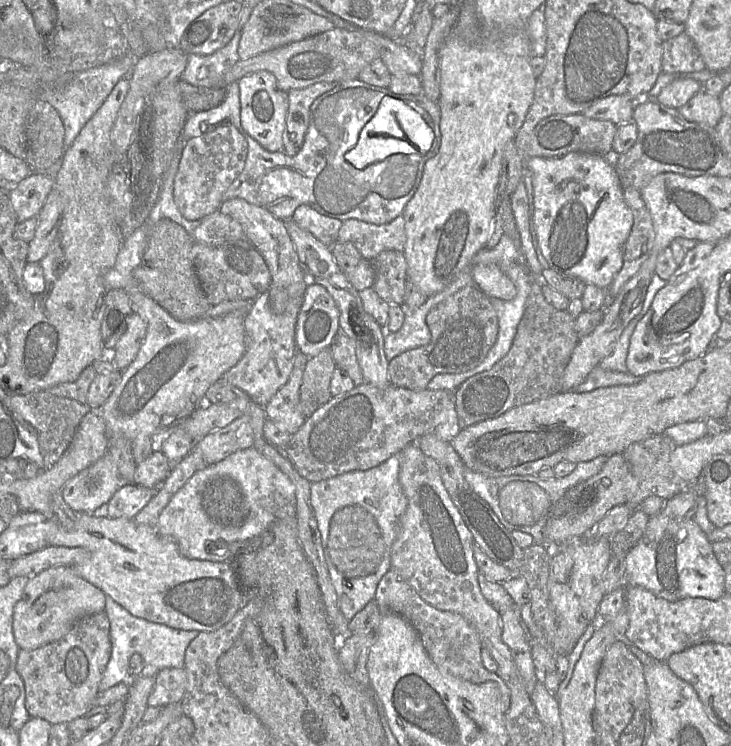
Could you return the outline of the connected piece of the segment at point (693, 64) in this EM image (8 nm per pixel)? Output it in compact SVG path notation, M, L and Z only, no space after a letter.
M685 33L662 43L662 72L699 72L706 65L692 39Z

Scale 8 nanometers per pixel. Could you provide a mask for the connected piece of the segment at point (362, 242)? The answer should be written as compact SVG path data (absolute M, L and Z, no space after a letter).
M403 214L389 223L376 225L347 219L339 230L337 242L351 242L366 260L373 260L385 250L403 251L406 243Z

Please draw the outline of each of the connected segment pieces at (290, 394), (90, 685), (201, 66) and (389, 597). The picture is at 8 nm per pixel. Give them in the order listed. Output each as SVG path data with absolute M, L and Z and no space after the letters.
M297 352L289 380L264 407L267 419L290 435L294 435L307 419L301 411L300 387L308 358Z
M103 611L79 619L70 631L57 641L32 650L19 650L16 671L24 683L25 708L30 717L42 718L54 725L85 716L94 705L94 699L99 693L99 683L111 656L109 629L109 620Z
M237 29L230 42L211 55L188 55L180 79L198 88L221 88L224 74L240 60L238 46L241 30Z
M394 569L382 577L375 594L382 613L392 612L403 616L416 629L432 661L443 671L473 684L495 682L501 693L503 713L510 706L510 692L503 680L488 671L481 659L482 643L476 629L460 614L441 611L425 602Z

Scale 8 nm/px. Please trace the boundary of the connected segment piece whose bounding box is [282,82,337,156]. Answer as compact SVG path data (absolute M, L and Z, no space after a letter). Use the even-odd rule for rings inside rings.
M319 82L302 89L287 92L288 111L283 152L294 156L300 150L310 121L310 108L321 95L332 90L337 83Z

